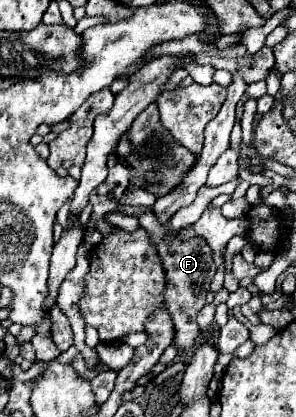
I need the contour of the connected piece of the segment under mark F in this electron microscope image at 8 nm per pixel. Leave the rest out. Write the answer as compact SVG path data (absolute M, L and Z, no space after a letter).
M192 238L188 242L172 240L172 242L162 242L158 246L158 254L160 254L164 268L166 268L168 286L164 290L164 298L166 298L172 322L174 322L174 346L178 350L194 348L196 342L202 338L202 330L198 328L196 314L206 304L210 282L216 274L216 266L212 262L210 248L204 238Z

